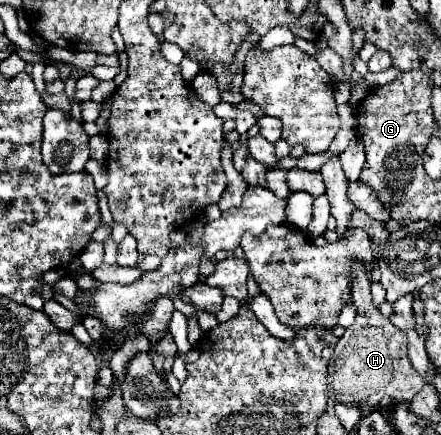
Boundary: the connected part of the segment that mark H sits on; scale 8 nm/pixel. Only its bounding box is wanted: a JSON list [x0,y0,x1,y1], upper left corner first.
[328,261,422,409]

